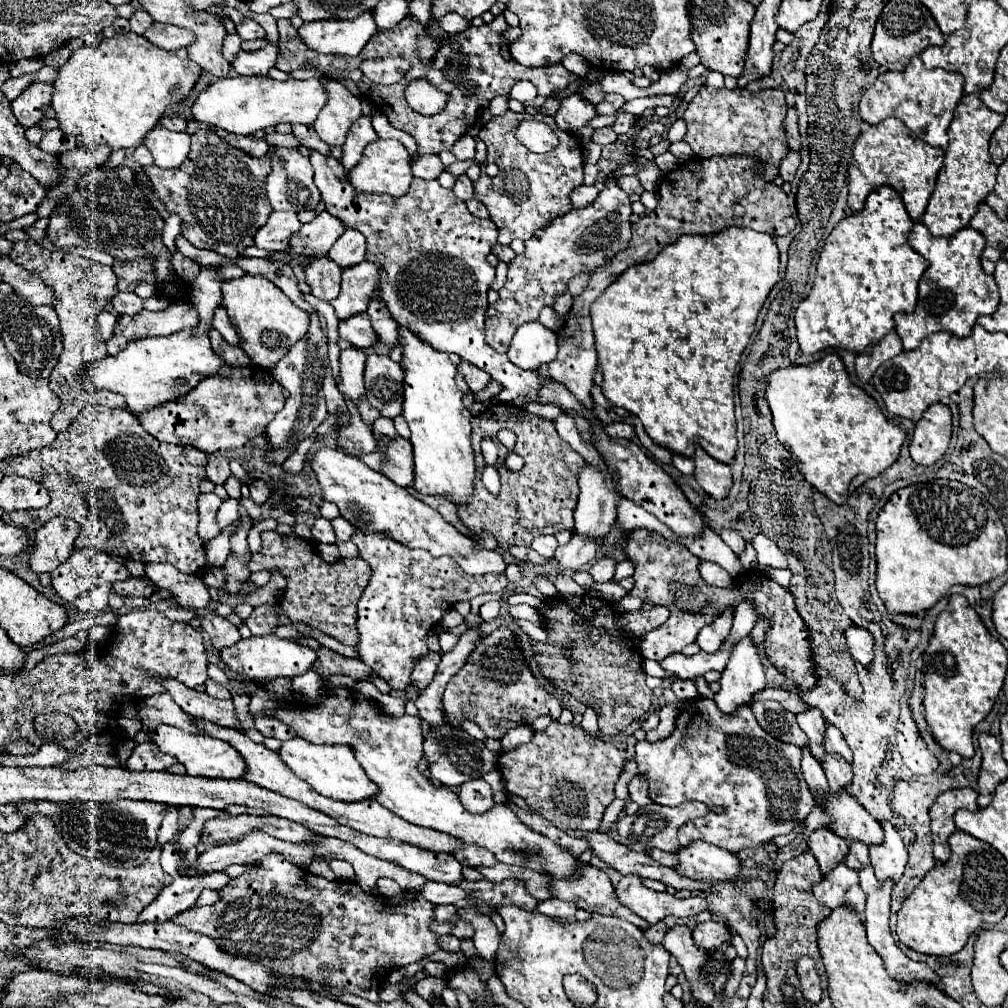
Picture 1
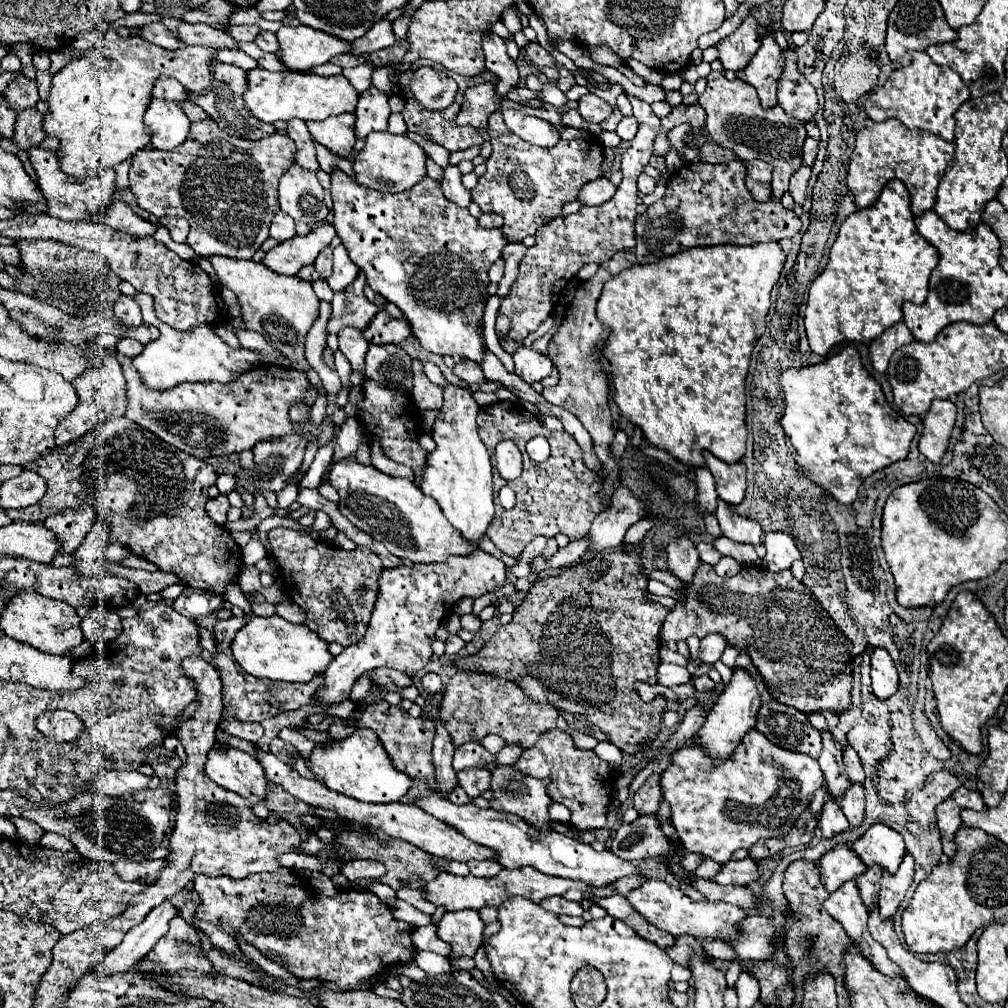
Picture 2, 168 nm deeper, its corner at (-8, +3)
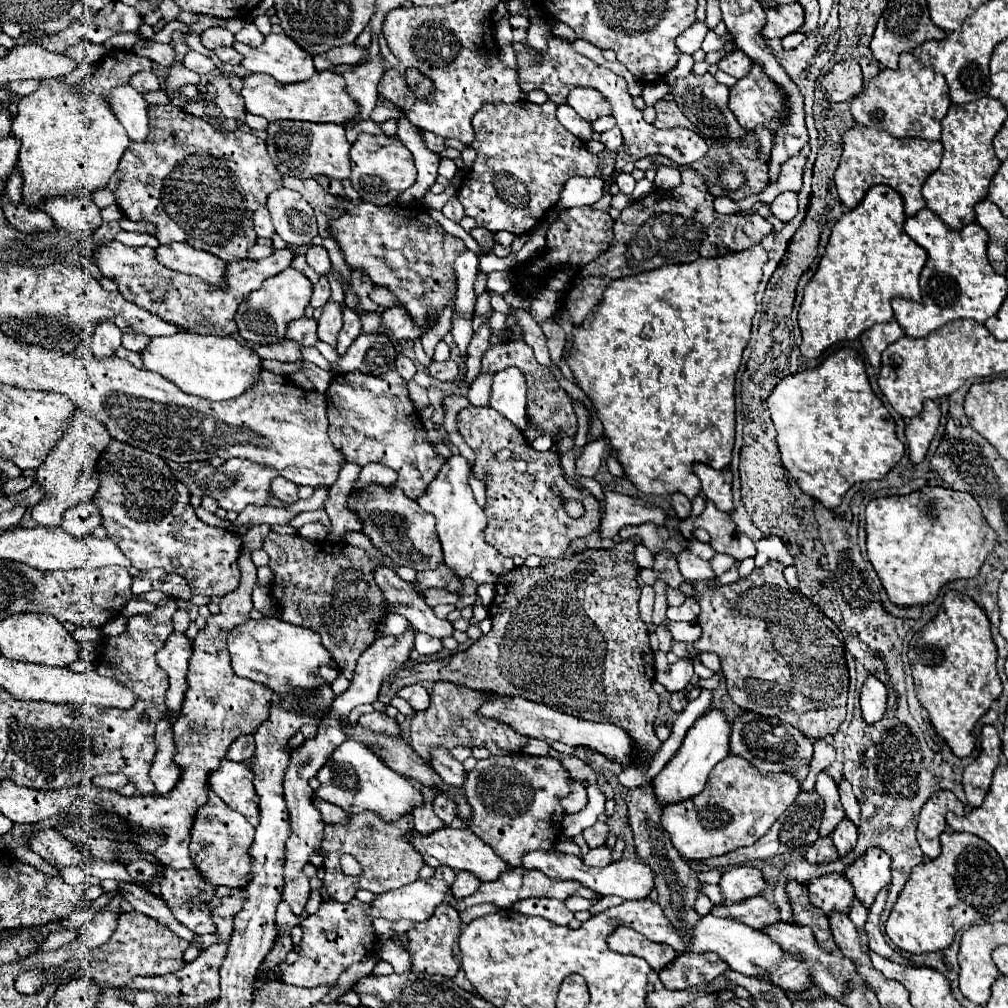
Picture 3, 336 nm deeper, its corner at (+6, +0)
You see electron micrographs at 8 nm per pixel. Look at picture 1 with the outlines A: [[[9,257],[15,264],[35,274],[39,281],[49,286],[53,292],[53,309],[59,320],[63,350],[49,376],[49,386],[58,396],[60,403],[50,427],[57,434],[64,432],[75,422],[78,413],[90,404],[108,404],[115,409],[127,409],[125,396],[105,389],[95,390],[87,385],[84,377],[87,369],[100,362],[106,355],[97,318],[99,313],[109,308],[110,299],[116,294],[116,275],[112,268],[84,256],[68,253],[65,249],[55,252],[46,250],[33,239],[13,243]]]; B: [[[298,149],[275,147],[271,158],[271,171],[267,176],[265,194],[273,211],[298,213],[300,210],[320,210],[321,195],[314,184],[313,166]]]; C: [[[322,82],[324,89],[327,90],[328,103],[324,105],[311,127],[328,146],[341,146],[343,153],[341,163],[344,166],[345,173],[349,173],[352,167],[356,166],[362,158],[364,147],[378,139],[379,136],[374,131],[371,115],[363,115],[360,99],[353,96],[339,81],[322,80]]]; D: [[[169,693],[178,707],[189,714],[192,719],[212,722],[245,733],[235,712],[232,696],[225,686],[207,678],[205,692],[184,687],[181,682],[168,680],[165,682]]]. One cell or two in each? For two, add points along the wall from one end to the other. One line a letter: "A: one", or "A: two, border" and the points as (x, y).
A: one
B: one
C: two, border (362, 115), (355, 120), (347, 131), (342, 146)
D: two, border (205, 693), (218, 699), (231, 700)

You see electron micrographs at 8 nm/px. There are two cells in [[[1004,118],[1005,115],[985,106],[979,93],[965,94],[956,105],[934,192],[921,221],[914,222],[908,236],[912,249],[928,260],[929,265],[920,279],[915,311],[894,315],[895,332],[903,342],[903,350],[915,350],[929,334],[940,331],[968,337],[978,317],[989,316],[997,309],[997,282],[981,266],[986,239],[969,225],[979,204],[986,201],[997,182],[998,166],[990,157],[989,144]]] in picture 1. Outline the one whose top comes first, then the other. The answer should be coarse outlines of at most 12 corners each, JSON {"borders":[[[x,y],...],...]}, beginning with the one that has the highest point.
{"borders":[[[965,94],[921,222],[969,227],[994,191],[989,144],[1005,115]],[[971,227],[908,242],[929,265],[915,311],[894,315],[903,350],[940,331],[970,336],[999,304]]]}

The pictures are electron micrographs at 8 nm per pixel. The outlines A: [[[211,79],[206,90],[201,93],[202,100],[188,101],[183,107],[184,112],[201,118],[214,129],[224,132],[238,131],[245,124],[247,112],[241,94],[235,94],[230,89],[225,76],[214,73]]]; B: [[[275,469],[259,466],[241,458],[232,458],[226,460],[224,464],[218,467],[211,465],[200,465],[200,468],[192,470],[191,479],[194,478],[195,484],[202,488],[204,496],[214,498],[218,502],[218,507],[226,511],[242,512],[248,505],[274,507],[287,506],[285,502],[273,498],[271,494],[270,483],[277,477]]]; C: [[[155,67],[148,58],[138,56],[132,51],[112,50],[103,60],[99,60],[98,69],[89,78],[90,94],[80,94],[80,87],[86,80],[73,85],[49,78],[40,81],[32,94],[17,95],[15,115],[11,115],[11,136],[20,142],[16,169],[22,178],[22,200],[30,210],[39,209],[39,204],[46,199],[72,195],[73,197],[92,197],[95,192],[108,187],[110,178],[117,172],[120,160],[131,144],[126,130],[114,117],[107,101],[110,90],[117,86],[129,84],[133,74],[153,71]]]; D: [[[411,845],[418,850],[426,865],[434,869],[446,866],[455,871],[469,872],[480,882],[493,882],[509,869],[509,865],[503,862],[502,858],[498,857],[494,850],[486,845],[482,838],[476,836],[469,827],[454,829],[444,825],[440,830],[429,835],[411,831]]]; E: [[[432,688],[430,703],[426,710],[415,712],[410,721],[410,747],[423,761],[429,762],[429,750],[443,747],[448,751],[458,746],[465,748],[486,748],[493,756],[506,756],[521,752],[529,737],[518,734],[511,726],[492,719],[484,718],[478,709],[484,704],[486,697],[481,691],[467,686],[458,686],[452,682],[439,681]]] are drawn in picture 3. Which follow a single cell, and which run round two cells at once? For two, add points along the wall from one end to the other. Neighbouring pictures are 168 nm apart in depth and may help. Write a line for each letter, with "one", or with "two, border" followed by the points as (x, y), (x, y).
A: one
B: one
C: one
D: one
E: one

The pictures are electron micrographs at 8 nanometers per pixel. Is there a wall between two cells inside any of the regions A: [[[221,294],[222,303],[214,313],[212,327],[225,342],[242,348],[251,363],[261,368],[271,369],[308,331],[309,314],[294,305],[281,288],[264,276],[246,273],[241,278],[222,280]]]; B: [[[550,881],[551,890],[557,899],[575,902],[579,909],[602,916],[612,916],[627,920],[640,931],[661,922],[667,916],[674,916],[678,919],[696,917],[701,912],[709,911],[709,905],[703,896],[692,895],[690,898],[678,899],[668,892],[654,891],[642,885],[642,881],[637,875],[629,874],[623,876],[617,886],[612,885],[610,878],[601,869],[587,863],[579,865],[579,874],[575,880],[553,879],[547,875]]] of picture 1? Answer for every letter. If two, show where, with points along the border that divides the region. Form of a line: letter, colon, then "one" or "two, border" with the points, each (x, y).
A: two, border (221, 305), (227, 313), (231, 325), (242, 339), (240, 346)
B: two, border (615, 886), (615, 896), (625, 906), (639, 915), (648, 925)

